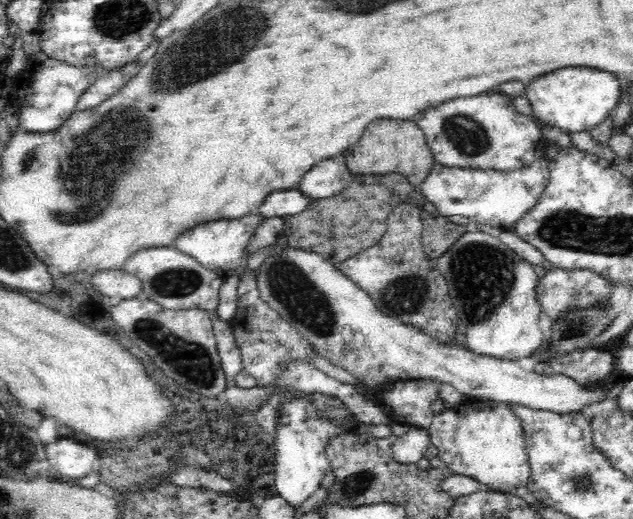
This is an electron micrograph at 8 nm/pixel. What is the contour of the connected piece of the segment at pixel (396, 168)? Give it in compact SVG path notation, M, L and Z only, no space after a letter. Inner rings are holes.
M376 119L368 123L360 141L346 151L347 167L356 175L402 173L411 183L422 184L439 164L428 145L424 130L415 119Z

